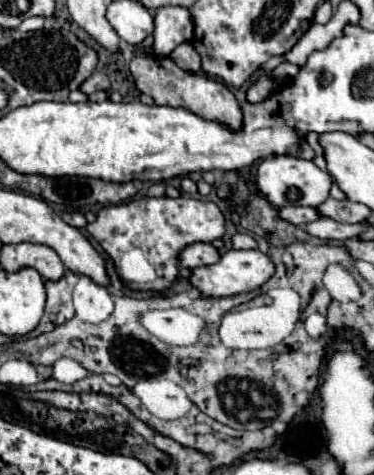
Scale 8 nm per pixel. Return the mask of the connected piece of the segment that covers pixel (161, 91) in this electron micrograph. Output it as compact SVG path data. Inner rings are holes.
M138 55L130 61L130 73L136 81L136 89L142 93L148 93L154 97L156 105L170 105L170 107L186 107L192 113L204 117L204 119L212 119L212 121L220 121L224 125L228 125L230 129L240 129L242 127L242 111L240 105L234 97L234 93L222 83L216 81L208 75L200 75L200 73L188 73L184 69L180 69L170 57L156 57L156 55Z

